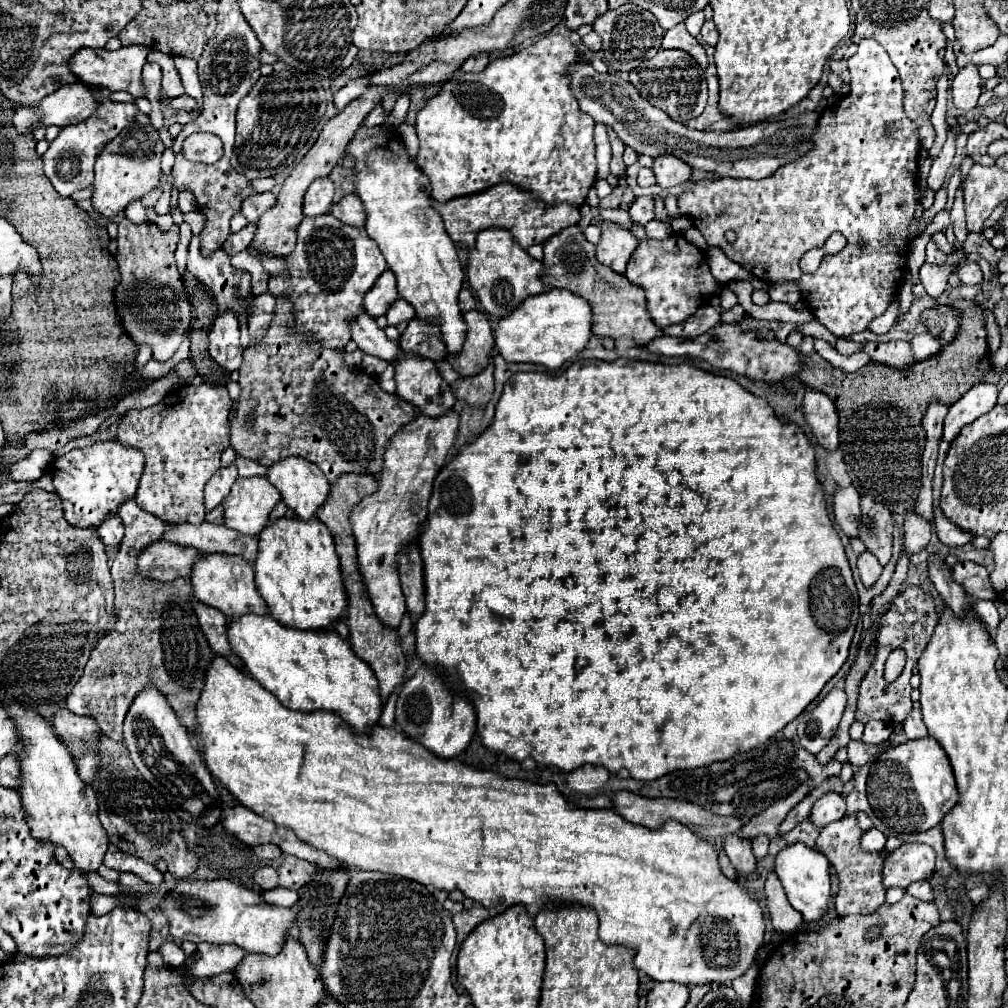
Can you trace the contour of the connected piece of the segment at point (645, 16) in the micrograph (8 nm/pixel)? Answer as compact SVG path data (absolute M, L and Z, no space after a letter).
M634 3L622 5L614 11L606 11L602 17L594 21L592 27L602 37L602 51L604 51L606 63L614 71L632 71L634 67L642 65L648 57L654 57L662 47L664 29L658 25L656 17L650 11Z

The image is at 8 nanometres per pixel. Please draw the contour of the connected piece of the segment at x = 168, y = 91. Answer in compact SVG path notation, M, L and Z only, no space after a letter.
M150 51L146 60L154 61L162 67L162 91L164 91L164 95L166 97L180 97L182 85L180 85L180 77L176 73L172 57L162 53L162 51Z

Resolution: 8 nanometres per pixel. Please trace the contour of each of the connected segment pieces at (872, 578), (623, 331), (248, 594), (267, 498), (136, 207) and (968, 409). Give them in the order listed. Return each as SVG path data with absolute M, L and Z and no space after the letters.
M868 551L858 555L858 571L860 571L860 579L866 587L874 585L882 573L882 565L878 563L878 559L874 559L874 555L870 555Z
M572 225L562 233L550 237L544 243L542 263L546 263L546 273L542 277L546 287L568 289L574 295L586 299L594 307L594 325L592 325L594 335L610 339L628 337L638 347L648 345L656 337L662 337L662 329L658 329L658 325L648 315L646 297L642 289L596 259L594 245L586 241L580 225Z
M200 555L200 559L192 567L192 591L210 607L220 609L226 617L238 617L244 613L266 613L266 603L256 591L254 585L254 569L246 559L234 555Z
M238 477L230 495L222 501L224 525L242 533L242 535L258 535L262 531L262 527L266 525L270 511L274 509L274 505L280 499L282 497L280 497L278 489L266 477Z
M142 201L130 203L130 207L126 207L124 213L126 213L126 217L128 217L132 223L142 223L142 221L146 221L146 213L144 213Z
M974 385L968 393L964 393L950 409L944 421L944 439L950 443L964 425L976 421L978 417L986 415L990 409L994 409L998 397L996 385Z

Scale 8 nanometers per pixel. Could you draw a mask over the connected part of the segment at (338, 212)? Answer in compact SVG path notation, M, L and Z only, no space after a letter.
M346 195L342 197L330 211L330 215L334 215L336 219L340 219L342 223L348 223L352 227L364 227L364 209L362 203L356 195Z

